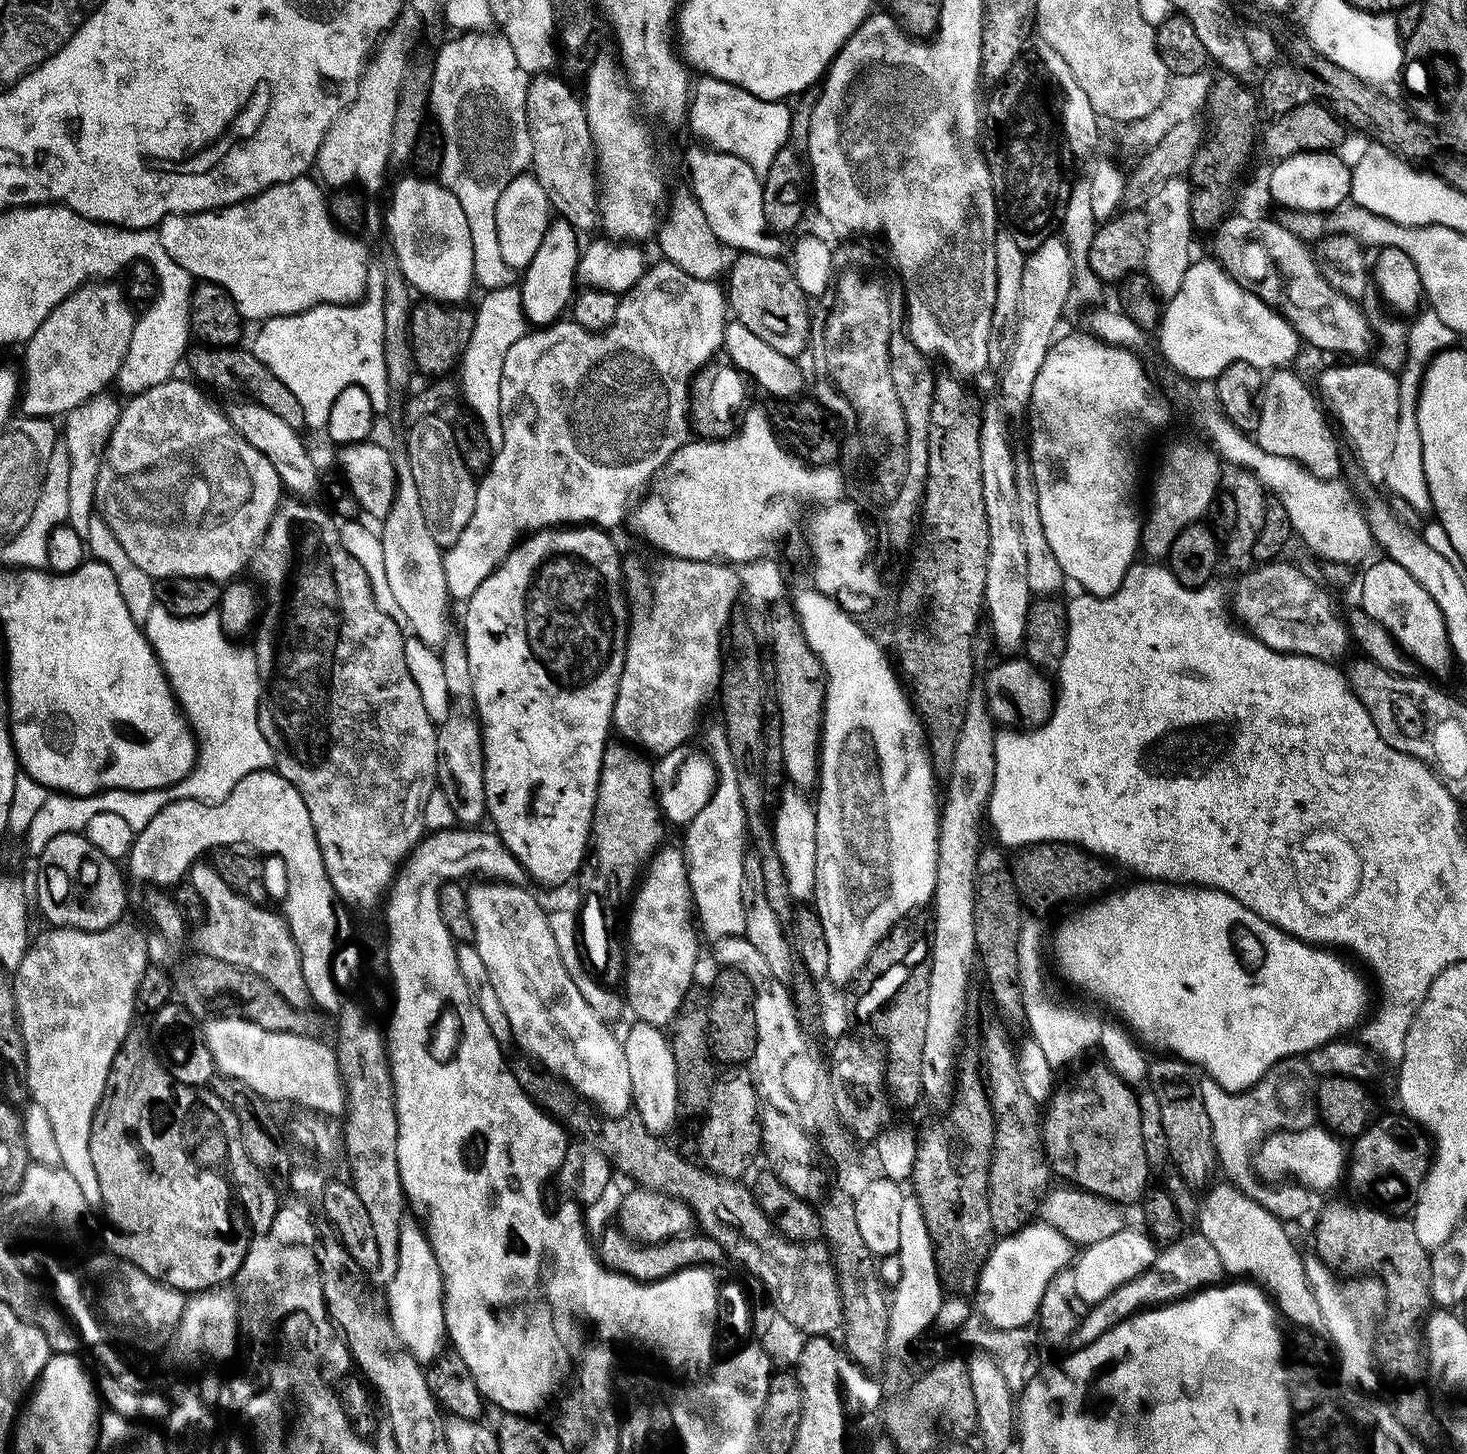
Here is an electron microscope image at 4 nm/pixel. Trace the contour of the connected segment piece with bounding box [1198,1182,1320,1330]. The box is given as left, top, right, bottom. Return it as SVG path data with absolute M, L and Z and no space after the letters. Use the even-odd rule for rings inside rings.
M1215 1184L1203 1193L1199 1201L1198 1232L1206 1238L1206 1242L1210 1242L1210 1246L1214 1246L1214 1250L1218 1250L1225 1273L1229 1277L1247 1278L1251 1283L1260 1285L1285 1321L1293 1320L1304 1330L1315 1329L1320 1324L1318 1302L1314 1302L1302 1256L1292 1246L1284 1230L1285 1225L1270 1214L1270 1210L1242 1194L1242 1190L1232 1184Z

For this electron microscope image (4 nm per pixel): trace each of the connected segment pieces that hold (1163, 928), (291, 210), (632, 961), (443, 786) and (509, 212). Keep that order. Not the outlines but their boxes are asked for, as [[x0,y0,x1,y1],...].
[[1056,882,1368,1094],[158,175,368,322],[622,847,696,1026],[436,711,487,826],[494,173,552,270]]

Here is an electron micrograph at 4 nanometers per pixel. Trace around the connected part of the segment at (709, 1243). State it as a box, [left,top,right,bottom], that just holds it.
[598,1226,726,1282]

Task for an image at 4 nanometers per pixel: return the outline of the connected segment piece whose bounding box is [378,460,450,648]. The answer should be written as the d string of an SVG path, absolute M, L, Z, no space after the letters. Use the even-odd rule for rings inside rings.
M407 461L396 464L396 492L380 527L382 532L378 537L383 548L385 583L390 588L395 609L399 609L408 620L413 635L428 646L440 648L450 635L445 615L450 597L446 586L443 551L426 527L418 488Z

